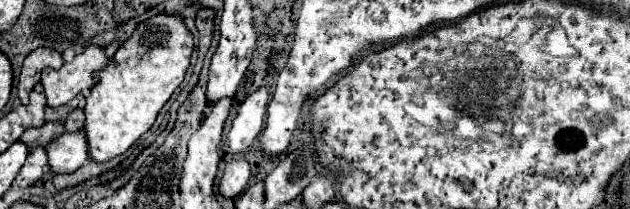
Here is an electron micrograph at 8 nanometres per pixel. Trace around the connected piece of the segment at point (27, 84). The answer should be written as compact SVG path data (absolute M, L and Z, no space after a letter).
M36 49L24 59L24 65L22 65L22 71L18 77L18 97L20 97L22 105L28 103L28 93L40 81L42 69L44 67L60 69L62 63L64 63L62 55L54 49Z

